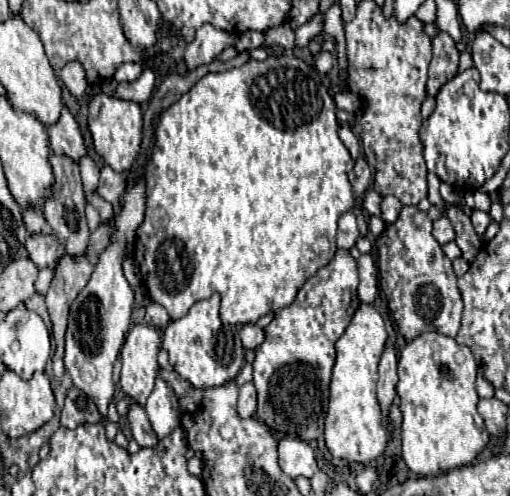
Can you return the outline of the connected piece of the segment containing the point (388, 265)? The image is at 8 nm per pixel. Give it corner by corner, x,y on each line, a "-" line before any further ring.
404,206
398,220
380,234
376,246
380,292
384,294
398,332
406,342
424,332
456,336
462,316
462,298
456,286
452,262
442,254
432,236
432,222
416,206

